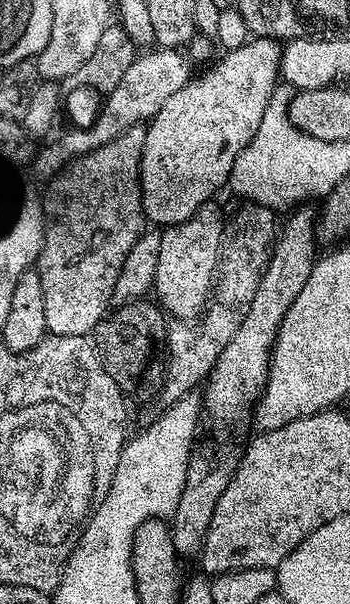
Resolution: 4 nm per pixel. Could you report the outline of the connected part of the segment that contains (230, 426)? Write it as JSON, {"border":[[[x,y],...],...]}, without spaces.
{"border":[[[303,204],[292,209],[288,218],[281,222],[281,229],[271,248],[271,258],[267,261],[261,284],[257,284],[257,296],[249,304],[249,312],[237,328],[237,336],[229,340],[225,352],[211,369],[211,373],[202,391],[201,402],[205,414],[215,421],[215,430],[219,434],[231,434],[234,430],[243,430],[253,418],[253,411],[263,390],[267,387],[267,376],[271,373],[271,351],[275,348],[275,337],[281,324],[293,308],[305,280],[309,280],[311,270],[317,261],[315,254],[315,234],[317,235],[317,210],[311,204]]]}

